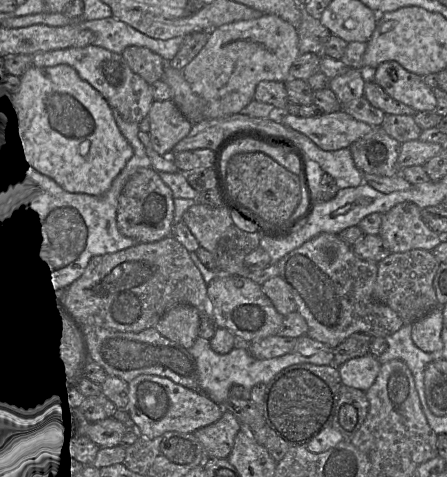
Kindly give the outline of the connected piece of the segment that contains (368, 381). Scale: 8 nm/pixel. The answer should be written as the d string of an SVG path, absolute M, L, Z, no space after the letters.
M372 354L352 358L340 365L339 373L343 385L354 387L364 392L374 383L381 363Z

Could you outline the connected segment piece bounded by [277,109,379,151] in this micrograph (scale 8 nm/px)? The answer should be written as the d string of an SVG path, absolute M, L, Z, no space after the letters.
M342 109L312 117L297 117L286 112L277 115L282 123L306 135L326 151L349 148L353 142L379 128L353 118Z

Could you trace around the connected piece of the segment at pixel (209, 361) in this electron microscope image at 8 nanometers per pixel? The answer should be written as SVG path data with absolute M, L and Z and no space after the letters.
M197 337L194 344L188 349L193 358L195 359L200 388L215 403L223 405L223 403L229 397L229 390L232 385L241 385L244 388L251 391L251 389L256 384L269 383L280 371L291 365L301 364L301 363L311 363L316 365L334 365L334 359L332 353L319 352L311 356L303 356L300 353L292 352L270 359L256 359L250 355L250 353L247 350L247 346L248 345L246 345L243 348L238 348L236 347L236 341L235 341L235 347L230 352L228 352L227 354L218 354L211 348L209 340Z

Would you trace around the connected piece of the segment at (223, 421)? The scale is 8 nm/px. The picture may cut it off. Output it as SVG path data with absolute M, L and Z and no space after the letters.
M223 410L218 421L197 429L194 435L202 444L206 457L227 459L233 448L235 437L241 429L239 420L232 413Z

